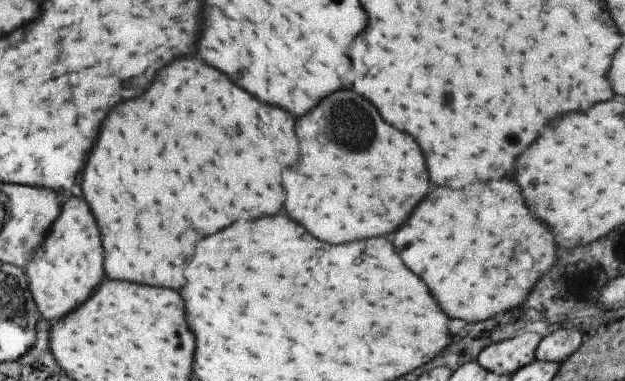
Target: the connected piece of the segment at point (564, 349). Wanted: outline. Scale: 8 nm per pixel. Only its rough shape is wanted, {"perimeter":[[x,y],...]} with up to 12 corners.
{"perimeter":[[549,328],[536,360],[561,364],[583,342],[583,332]]}

